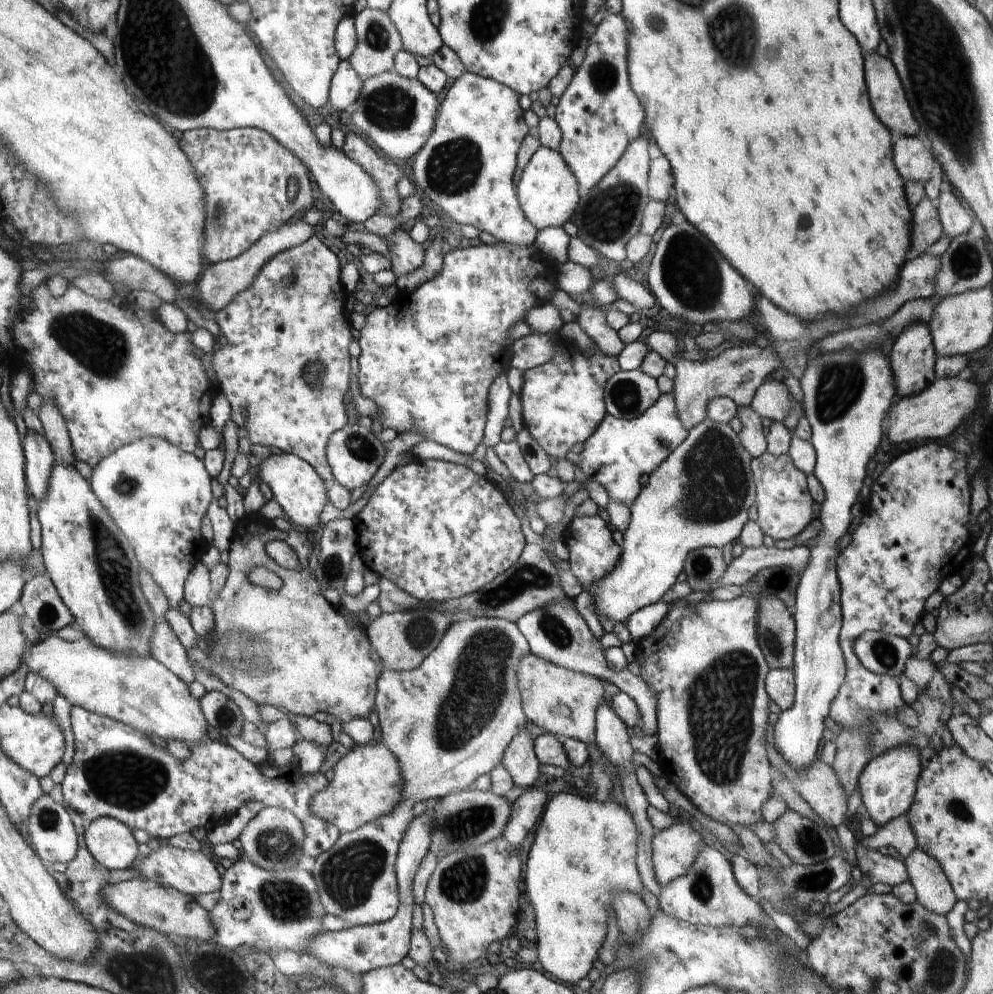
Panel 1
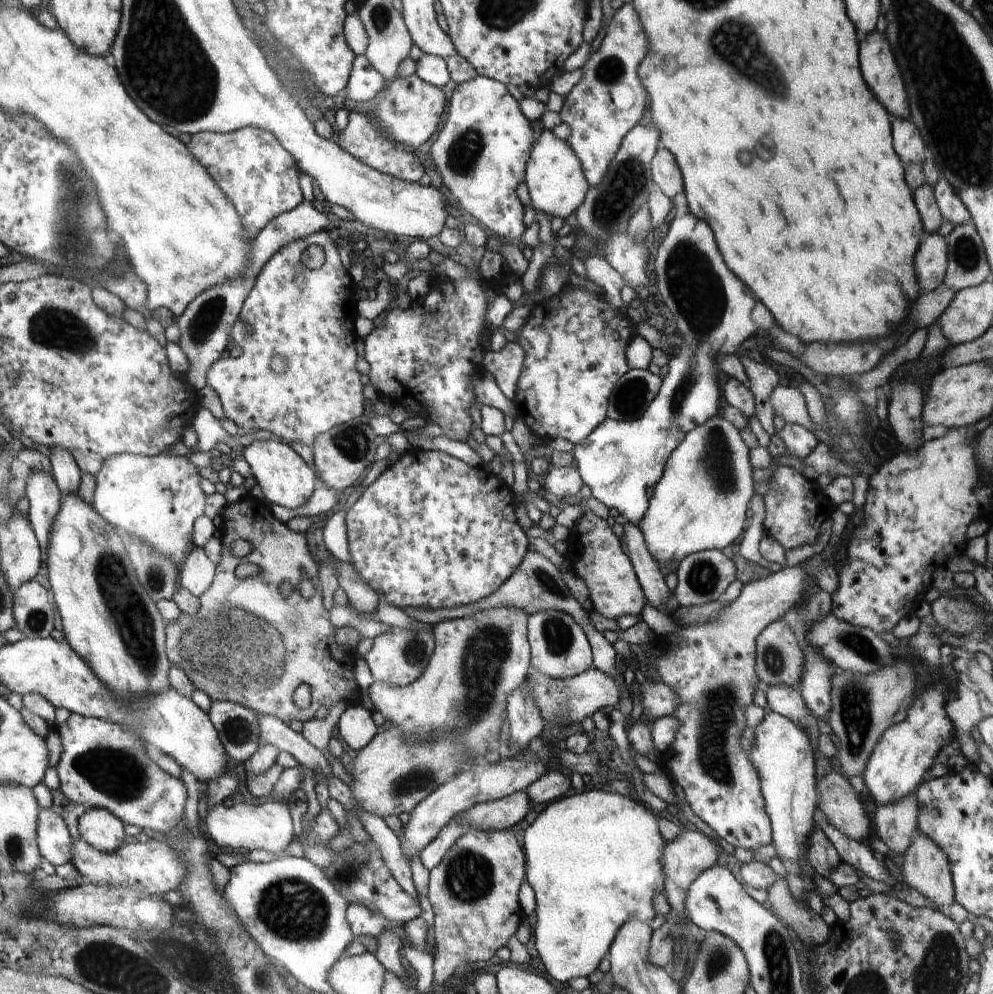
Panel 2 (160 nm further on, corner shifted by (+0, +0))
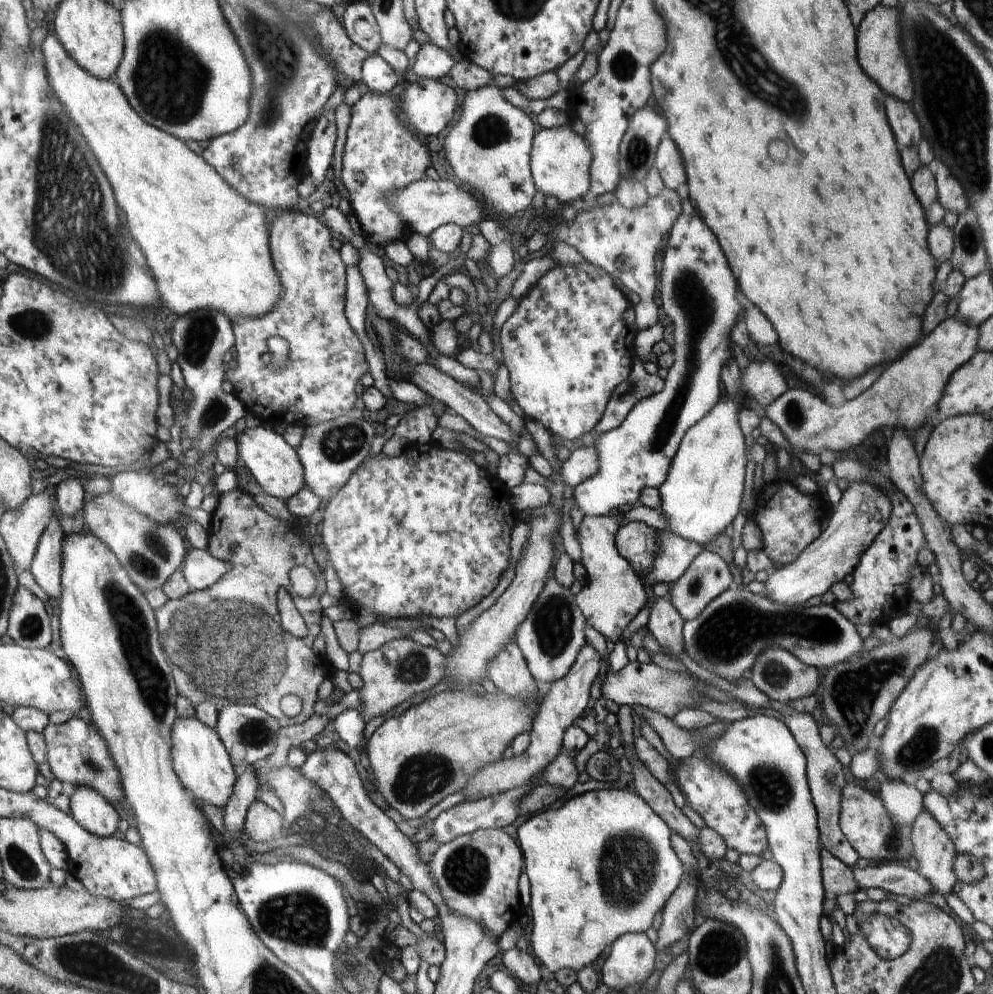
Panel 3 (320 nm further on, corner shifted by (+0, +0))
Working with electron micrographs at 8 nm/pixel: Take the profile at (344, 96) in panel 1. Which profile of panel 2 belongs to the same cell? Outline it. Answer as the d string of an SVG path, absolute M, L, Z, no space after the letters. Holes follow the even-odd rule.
M357 55L350 82L344 92L345 96L366 103L376 98L385 87L386 80L364 55Z

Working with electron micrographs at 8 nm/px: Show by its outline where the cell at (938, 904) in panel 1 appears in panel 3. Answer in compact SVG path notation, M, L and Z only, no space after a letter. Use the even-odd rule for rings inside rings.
M923 809L918 814L911 829L910 842L912 842L912 854L918 862L918 874L922 874L922 878L926 878L932 884L934 893L939 893L944 897L951 894L957 882L956 872L954 872L956 848L950 836L940 828L936 818L932 818L928 810Z

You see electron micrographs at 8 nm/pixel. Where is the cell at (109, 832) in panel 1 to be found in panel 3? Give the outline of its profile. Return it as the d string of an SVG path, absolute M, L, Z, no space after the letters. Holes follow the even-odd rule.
M88 786L74 788L70 800L70 813L84 830L98 838L114 836L114 830L120 820L110 802Z

